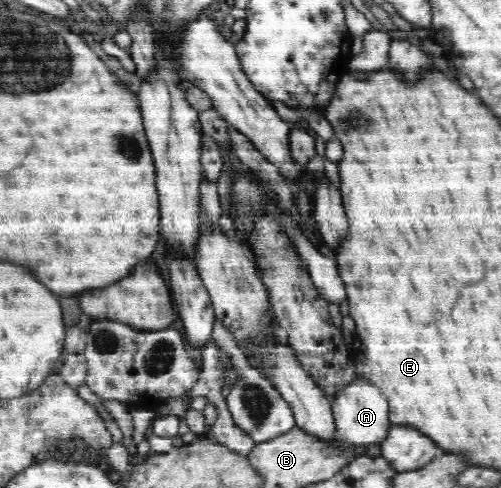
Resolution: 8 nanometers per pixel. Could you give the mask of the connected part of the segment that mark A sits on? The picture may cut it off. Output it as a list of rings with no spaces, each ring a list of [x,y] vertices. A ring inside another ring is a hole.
[[[355,377],[349,385],[335,394],[332,404],[336,433],[341,440],[351,445],[368,446],[370,443],[381,443],[388,436],[392,423],[387,399],[377,386],[367,380]]]

